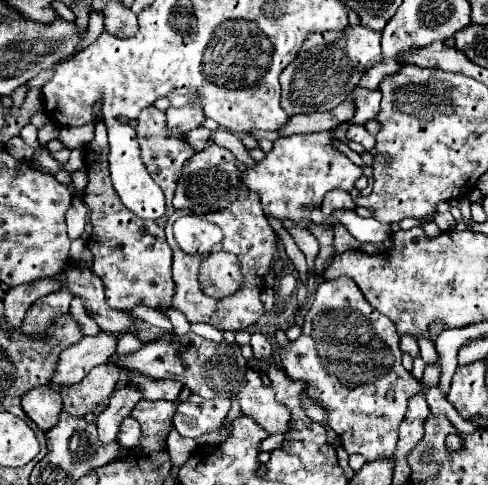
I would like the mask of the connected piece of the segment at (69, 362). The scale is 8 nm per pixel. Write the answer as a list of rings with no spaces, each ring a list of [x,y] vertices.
[[[98,333],[96,337],[84,337],[80,343],[60,353],[56,371],[52,375],[52,385],[70,387],[80,383],[92,367],[106,363],[114,351],[116,351],[116,335]]]

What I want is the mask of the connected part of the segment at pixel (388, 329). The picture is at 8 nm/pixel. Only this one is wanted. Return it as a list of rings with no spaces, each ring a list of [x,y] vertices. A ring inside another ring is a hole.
[[[338,277],[334,281],[324,281],[318,287],[316,299],[304,317],[302,335],[288,347],[278,347],[286,375],[292,381],[302,381],[306,385],[306,393],[326,407],[328,423],[348,454],[364,455],[367,462],[394,453],[398,443],[398,425],[406,415],[408,399],[420,393],[418,381],[402,367],[398,341],[400,335],[392,321],[368,305],[362,291],[350,277]]]

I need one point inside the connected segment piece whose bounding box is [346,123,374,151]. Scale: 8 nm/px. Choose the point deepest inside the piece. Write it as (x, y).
(358, 133)

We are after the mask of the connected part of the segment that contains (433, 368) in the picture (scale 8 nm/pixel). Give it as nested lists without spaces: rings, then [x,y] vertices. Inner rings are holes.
[[[438,359],[434,365],[426,365],[422,381],[428,383],[428,385],[438,385],[438,381],[440,381],[440,373],[442,373],[442,367],[440,367],[440,359]]]

